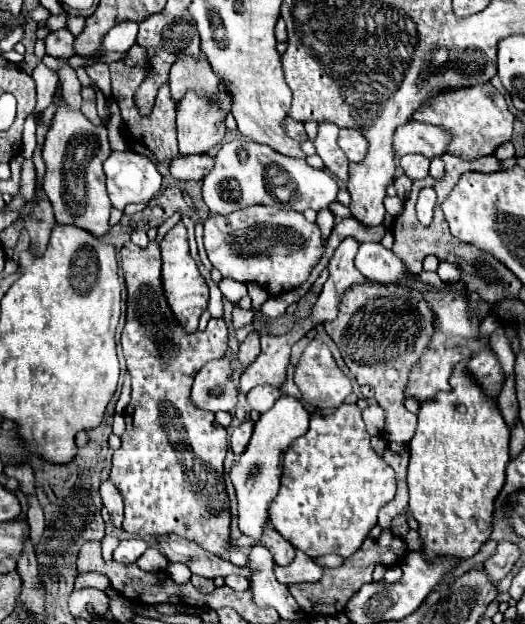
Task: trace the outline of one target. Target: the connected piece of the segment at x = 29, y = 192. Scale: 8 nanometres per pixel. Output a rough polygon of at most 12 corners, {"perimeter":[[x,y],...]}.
{"perimeter":[[31,159],[21,165],[21,195],[33,199],[35,165]]}

